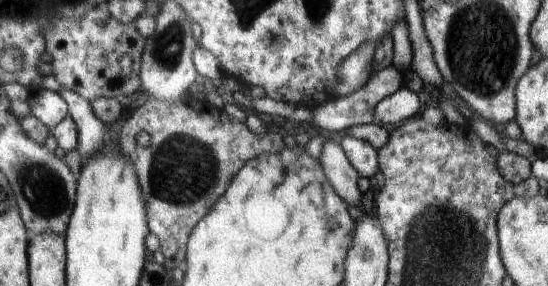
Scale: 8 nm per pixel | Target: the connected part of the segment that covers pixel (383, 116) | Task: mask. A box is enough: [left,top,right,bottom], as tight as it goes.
[375,87,420,123]

